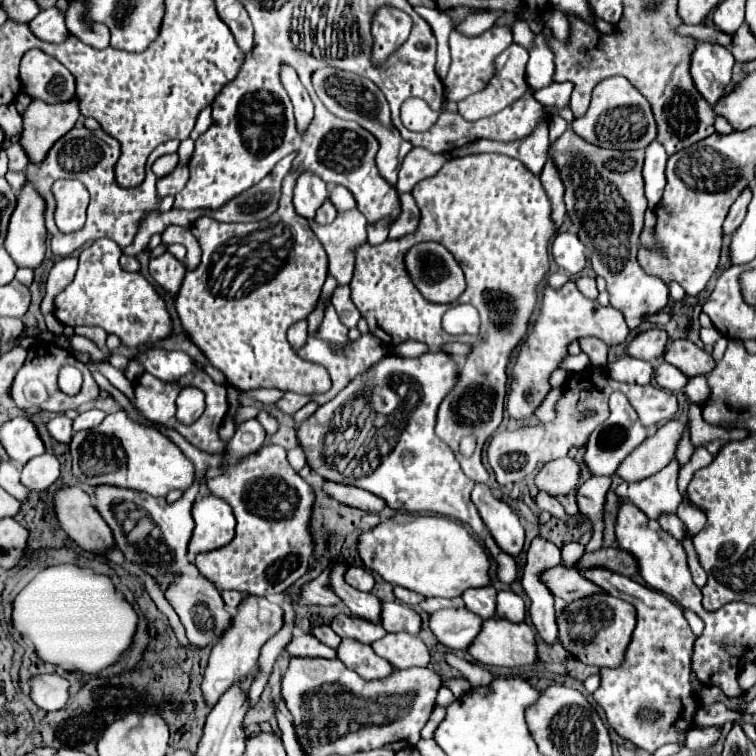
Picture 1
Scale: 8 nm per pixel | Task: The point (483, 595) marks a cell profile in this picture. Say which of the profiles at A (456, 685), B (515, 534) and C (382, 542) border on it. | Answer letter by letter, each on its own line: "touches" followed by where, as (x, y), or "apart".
A: apart
B: apart
C: touches (475, 587)

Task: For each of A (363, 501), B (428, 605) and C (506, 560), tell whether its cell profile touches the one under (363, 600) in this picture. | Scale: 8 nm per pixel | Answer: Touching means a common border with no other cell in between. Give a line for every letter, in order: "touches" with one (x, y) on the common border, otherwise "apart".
A: apart
B: apart
C: apart

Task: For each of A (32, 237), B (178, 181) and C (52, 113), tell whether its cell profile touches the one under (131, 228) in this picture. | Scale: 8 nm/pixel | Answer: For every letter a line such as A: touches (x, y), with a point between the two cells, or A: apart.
A: touches (43, 201)
B: touches (157, 191)
C: touches (51, 146)

